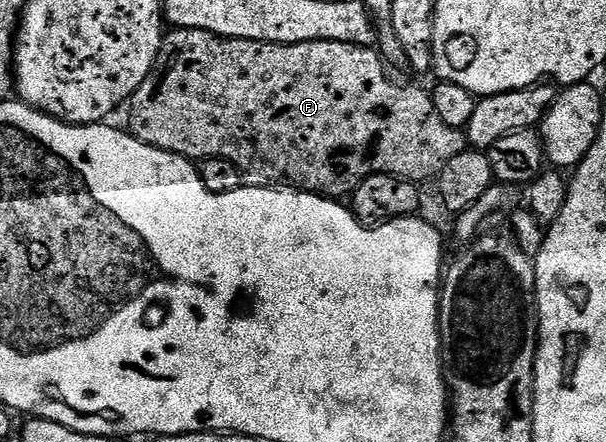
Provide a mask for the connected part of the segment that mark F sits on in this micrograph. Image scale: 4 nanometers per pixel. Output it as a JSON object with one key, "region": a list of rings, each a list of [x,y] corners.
{"region":[[[171,29],[163,37],[162,50],[154,62],[154,69],[140,84],[137,92],[128,100],[130,106],[129,133],[157,150],[167,150],[169,154],[179,154],[181,158],[201,160],[204,158],[223,158],[242,173],[242,181],[247,186],[273,186],[301,190],[304,194],[320,194],[324,198],[342,200],[353,195],[354,190],[368,180],[368,176],[391,174],[397,178],[406,178],[415,184],[423,184],[437,179],[448,160],[460,156],[468,148],[465,133],[456,128],[448,128],[434,107],[433,97],[426,94],[414,82],[401,82],[393,78],[391,67],[382,59],[377,49],[356,44],[339,42],[305,42],[304,44],[272,44],[271,42],[253,42],[235,38],[218,38],[203,30]]]}

